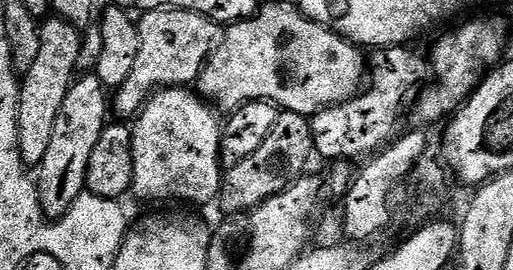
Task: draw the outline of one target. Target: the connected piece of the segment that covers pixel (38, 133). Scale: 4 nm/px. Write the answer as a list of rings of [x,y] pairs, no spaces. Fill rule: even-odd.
[[[48,18],[40,26],[41,49],[34,66],[23,73],[20,80],[20,101],[16,111],[18,126],[18,148],[25,165],[39,166],[46,158],[50,138],[54,138],[54,122],[62,110],[62,102],[78,76],[78,54],[80,53],[81,29],[59,18]]]

